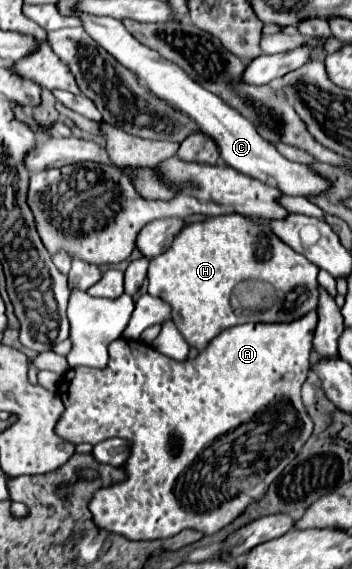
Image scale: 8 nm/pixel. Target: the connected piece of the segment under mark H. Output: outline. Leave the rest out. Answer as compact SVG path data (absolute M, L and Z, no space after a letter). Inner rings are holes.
M226 214L226 216L216 216L216 218L188 224L180 232L180 236L176 236L174 244L166 252L162 252L160 256L150 260L148 294L162 298L164 302L170 304L172 320L174 320L176 328L180 330L180 334L184 336L184 340L188 342L190 348L196 348L198 352L202 352L214 336L218 336L222 330L232 328L236 324L244 324L244 322L280 324L280 322L294 322L294 320L306 316L318 304L316 276L318 276L318 266L312 264L310 260L306 260L302 254L294 252L282 240L278 240L270 232L268 226L252 224L248 218L244 218L240 214ZM254 280L260 280L260 286L262 286L260 304L254 302L256 300L254 290L252 290L254 286L248 284L248 282L254 284Z

